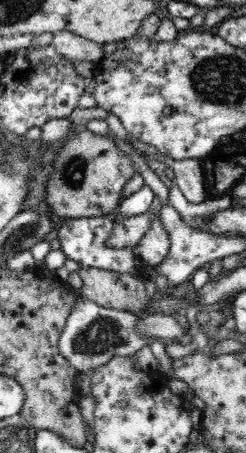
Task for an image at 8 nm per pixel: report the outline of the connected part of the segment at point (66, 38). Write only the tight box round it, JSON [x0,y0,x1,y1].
[51,29,102,61]

